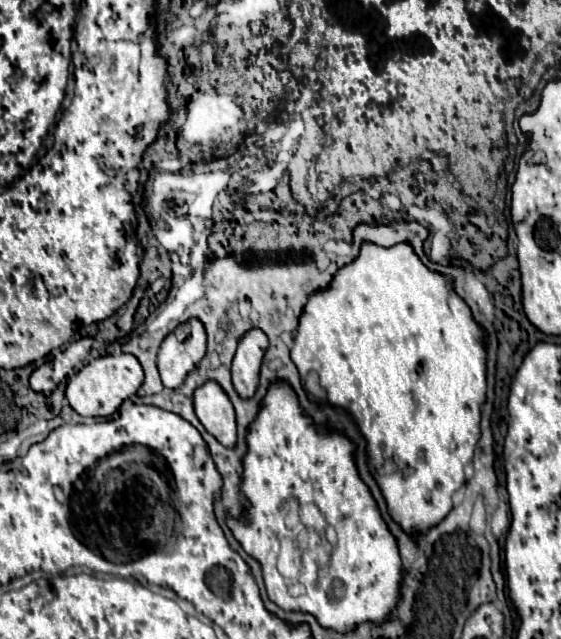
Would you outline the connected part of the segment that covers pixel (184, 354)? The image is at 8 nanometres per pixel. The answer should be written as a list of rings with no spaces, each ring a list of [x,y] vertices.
[[[197,318],[179,324],[163,342],[157,356],[163,386],[179,388],[187,372],[191,372],[205,354],[207,334]]]

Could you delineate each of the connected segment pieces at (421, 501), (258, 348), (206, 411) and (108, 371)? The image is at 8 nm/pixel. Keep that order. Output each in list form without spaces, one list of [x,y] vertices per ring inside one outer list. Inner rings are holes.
[[[363,242],[357,258],[351,264],[345,264],[343,268],[339,268],[325,290],[315,290],[313,294],[309,294],[303,306],[303,312],[299,316],[299,326],[293,338],[291,358],[295,366],[299,368],[303,382],[315,370],[317,376],[323,378],[327,400],[333,406],[343,406],[353,414],[353,420],[357,422],[363,436],[367,438],[371,474],[375,476],[375,480],[379,482],[383,490],[383,496],[387,500],[387,508],[393,520],[397,520],[403,526],[403,530],[407,530],[407,534],[421,534],[427,530],[427,526],[435,526],[435,522],[441,522],[453,506],[453,500],[451,500],[453,492],[457,492],[459,486],[463,484],[465,464],[473,460],[473,450],[481,436],[481,428],[479,428],[481,406],[485,404],[485,396],[487,396],[487,378],[483,378],[483,370],[487,370],[487,330],[473,318],[465,300],[453,290],[449,276],[429,270],[421,262],[421,258],[415,254],[409,242],[399,242],[391,248]]]
[[[251,328],[239,340],[237,352],[233,356],[231,376],[233,376],[233,386],[241,398],[249,398],[257,390],[259,368],[265,348],[267,348],[267,336],[259,328]]]
[[[207,380],[195,388],[193,408],[211,436],[215,436],[223,446],[235,446],[235,410],[217,382]]]
[[[119,354],[119,356],[99,356],[83,366],[67,384],[65,396],[69,406],[81,416],[111,416],[125,398],[133,396],[137,388],[143,384],[143,368],[133,354]]]

